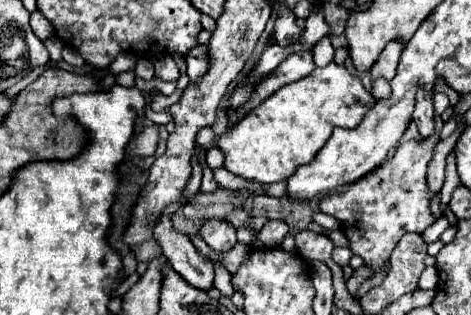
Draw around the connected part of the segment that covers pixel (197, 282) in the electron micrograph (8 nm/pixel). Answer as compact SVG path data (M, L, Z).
M166 206L166 218L154 226L154 240L160 244L168 264L194 288L208 290L214 282L212 264L194 250L188 236L174 232L170 216L176 212L176 206Z

